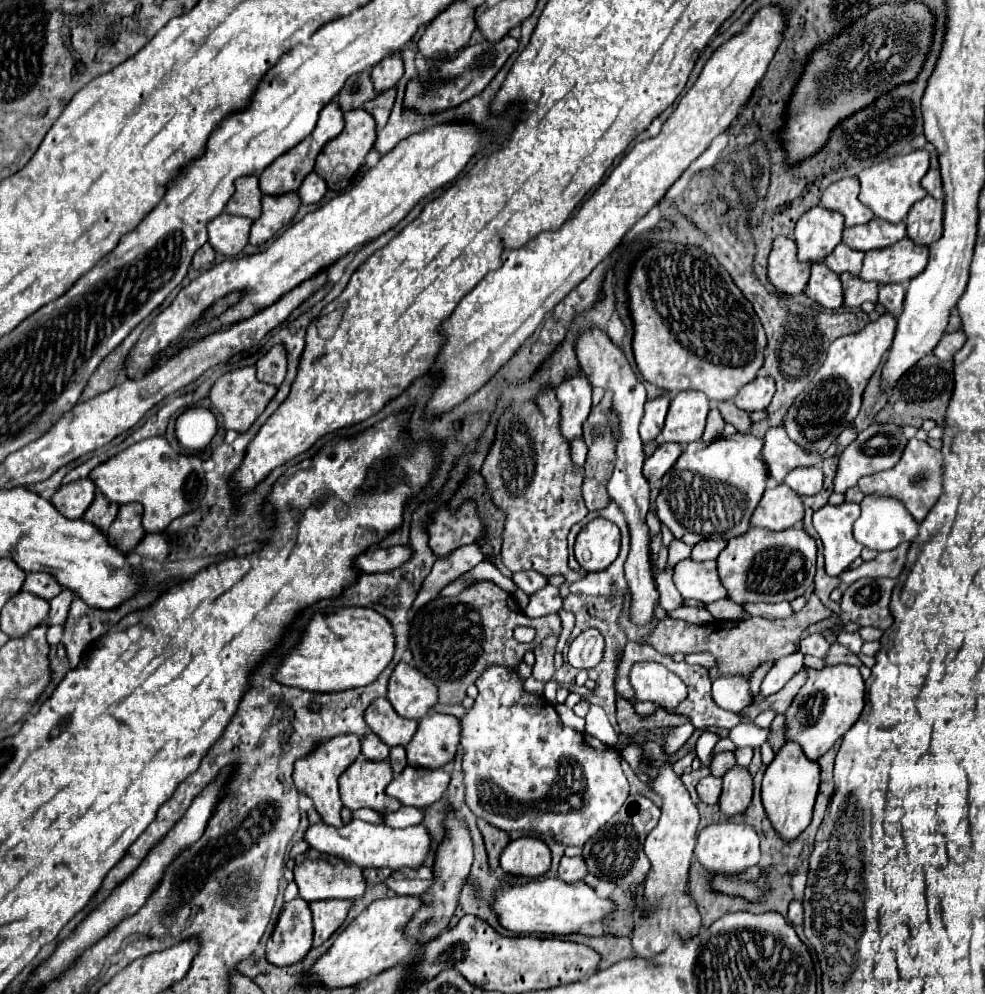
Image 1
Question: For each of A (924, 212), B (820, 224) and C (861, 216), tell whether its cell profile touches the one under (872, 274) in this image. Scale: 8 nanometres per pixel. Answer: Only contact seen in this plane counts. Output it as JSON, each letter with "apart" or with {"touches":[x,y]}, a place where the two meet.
{"A":{"touches":[916,243]},"B":"apart","C":"apart"}

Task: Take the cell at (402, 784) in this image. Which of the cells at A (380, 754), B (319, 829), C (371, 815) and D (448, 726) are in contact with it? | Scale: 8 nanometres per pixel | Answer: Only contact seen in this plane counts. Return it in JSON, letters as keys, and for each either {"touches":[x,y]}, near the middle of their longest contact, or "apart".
{"A":"apart","B":{"touches":[413,806]},"C":"apart","D":{"touches":[427,768]}}

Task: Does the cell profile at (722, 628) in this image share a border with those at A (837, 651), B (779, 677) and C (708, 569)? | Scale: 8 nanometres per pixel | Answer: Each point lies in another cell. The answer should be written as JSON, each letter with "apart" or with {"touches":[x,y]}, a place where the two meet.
{"A":"apart","B":{"touches":[785,656]},"C":"apart"}

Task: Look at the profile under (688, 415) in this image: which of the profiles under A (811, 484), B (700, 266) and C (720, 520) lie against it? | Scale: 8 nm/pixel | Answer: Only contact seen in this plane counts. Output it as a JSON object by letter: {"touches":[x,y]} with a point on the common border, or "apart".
{"A":"apart","B":{"touches":[694,389]},"C":{"touches":[692,441]}}

